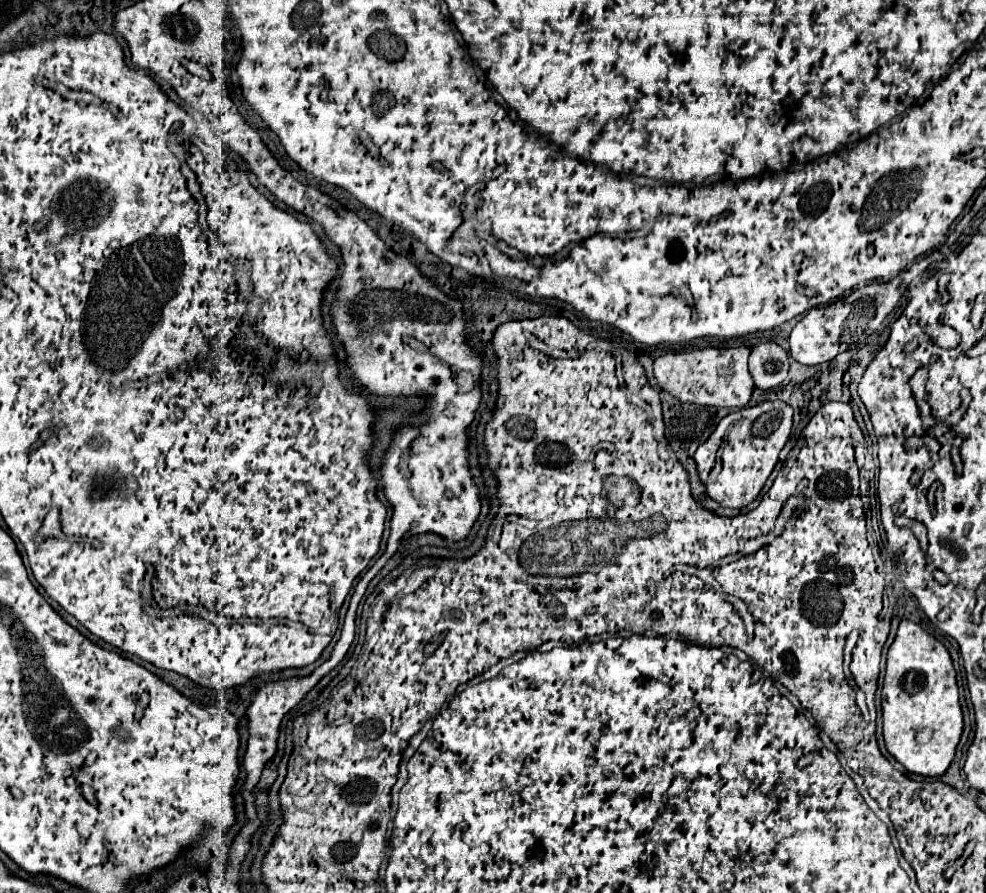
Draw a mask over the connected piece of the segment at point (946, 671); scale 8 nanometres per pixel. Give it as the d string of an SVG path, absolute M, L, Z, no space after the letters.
M903 619L887 653L882 687L883 739L887 751L909 771L923 777L941 777L963 733L959 689L949 651L913 621Z

